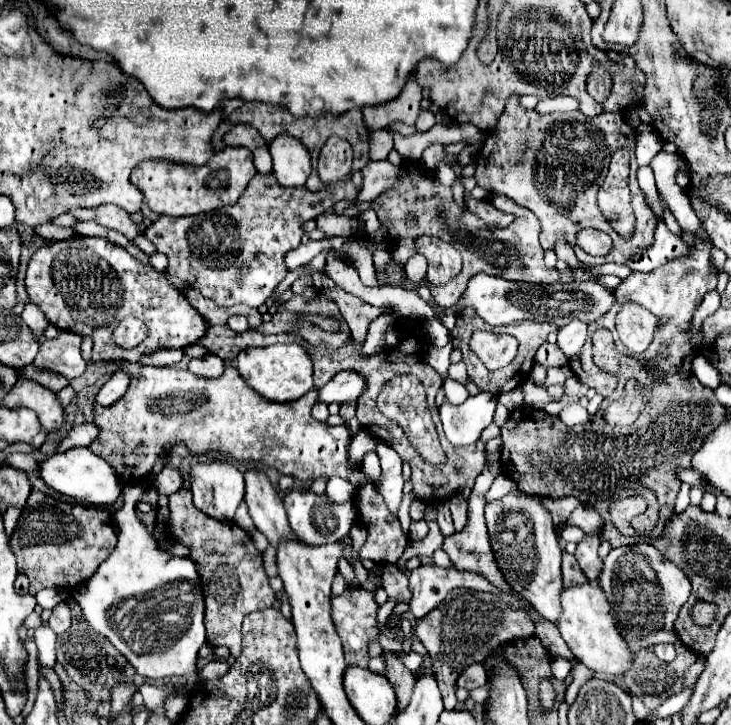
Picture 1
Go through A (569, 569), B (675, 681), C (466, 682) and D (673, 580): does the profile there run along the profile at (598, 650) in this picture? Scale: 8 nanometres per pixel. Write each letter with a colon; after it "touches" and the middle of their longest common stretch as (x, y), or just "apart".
A: touches (575, 585)
B: touches (631, 665)
C: apart
D: touches (613, 618)

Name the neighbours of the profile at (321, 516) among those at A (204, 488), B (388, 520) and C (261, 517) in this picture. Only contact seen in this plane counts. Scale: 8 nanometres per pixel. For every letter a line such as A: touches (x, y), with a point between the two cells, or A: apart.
A: apart
B: touches (356, 509)
C: touches (288, 521)

